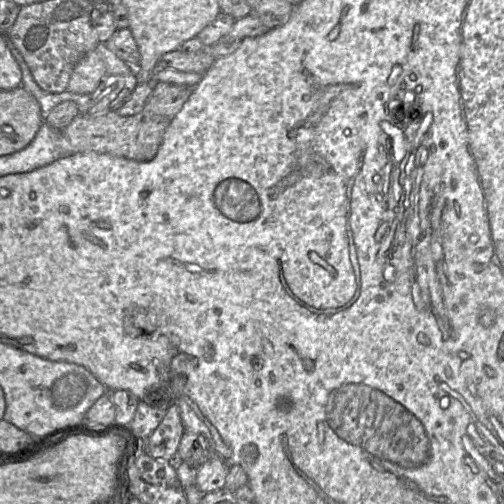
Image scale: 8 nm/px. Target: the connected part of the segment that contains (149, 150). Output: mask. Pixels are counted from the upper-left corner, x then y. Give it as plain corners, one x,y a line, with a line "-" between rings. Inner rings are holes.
158,81
155,82
143,110
137,114
121,116
116,111
102,115
79,113
62,130
70,145
71,154
97,152
135,161
152,160
157,154
167,127
188,100
193,88

